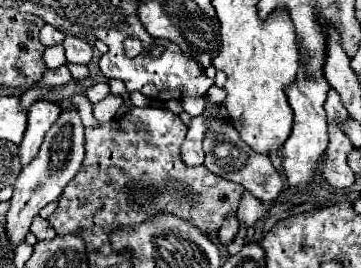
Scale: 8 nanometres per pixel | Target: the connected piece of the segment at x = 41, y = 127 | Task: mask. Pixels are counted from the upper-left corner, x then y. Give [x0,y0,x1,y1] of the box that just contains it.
[19,100,61,168]

